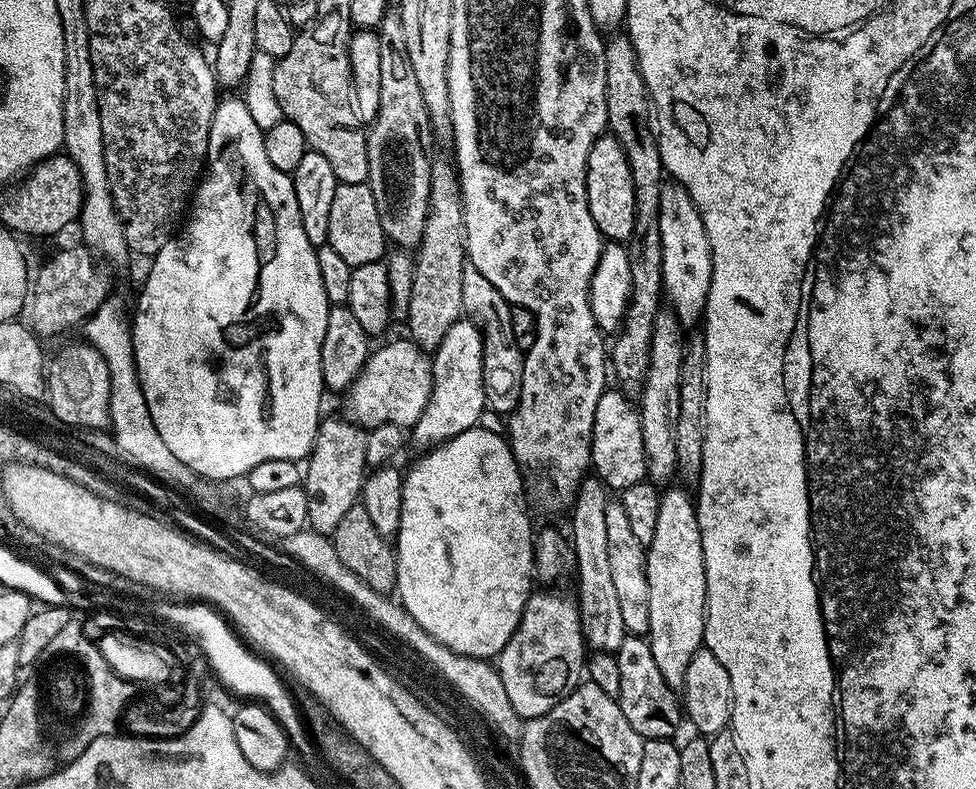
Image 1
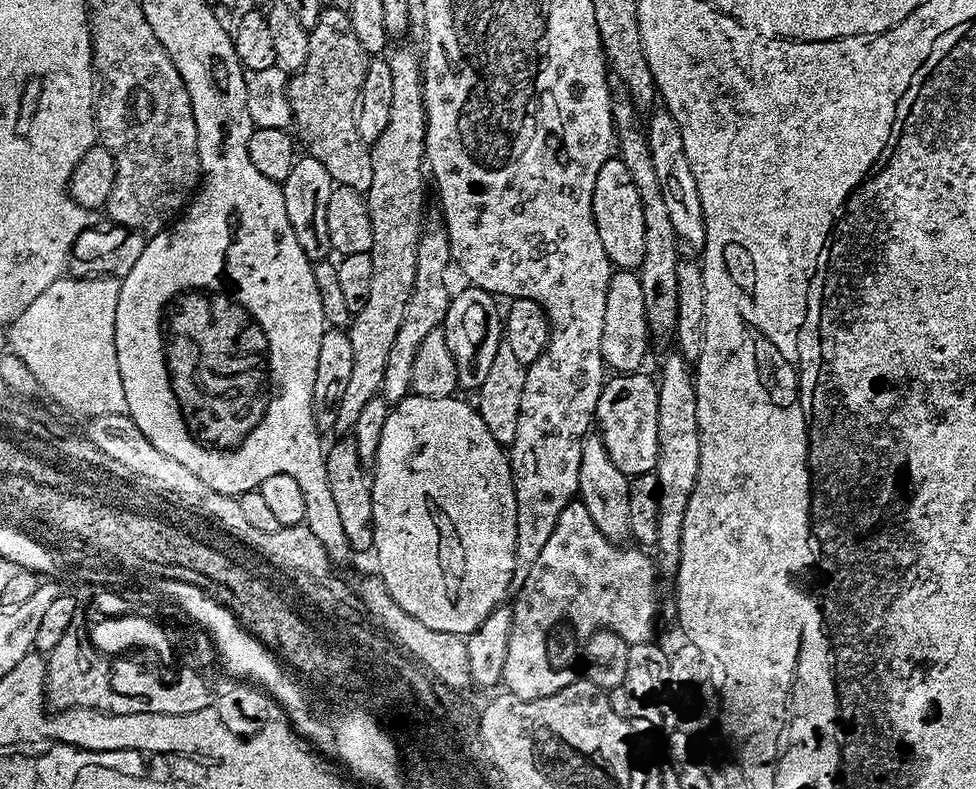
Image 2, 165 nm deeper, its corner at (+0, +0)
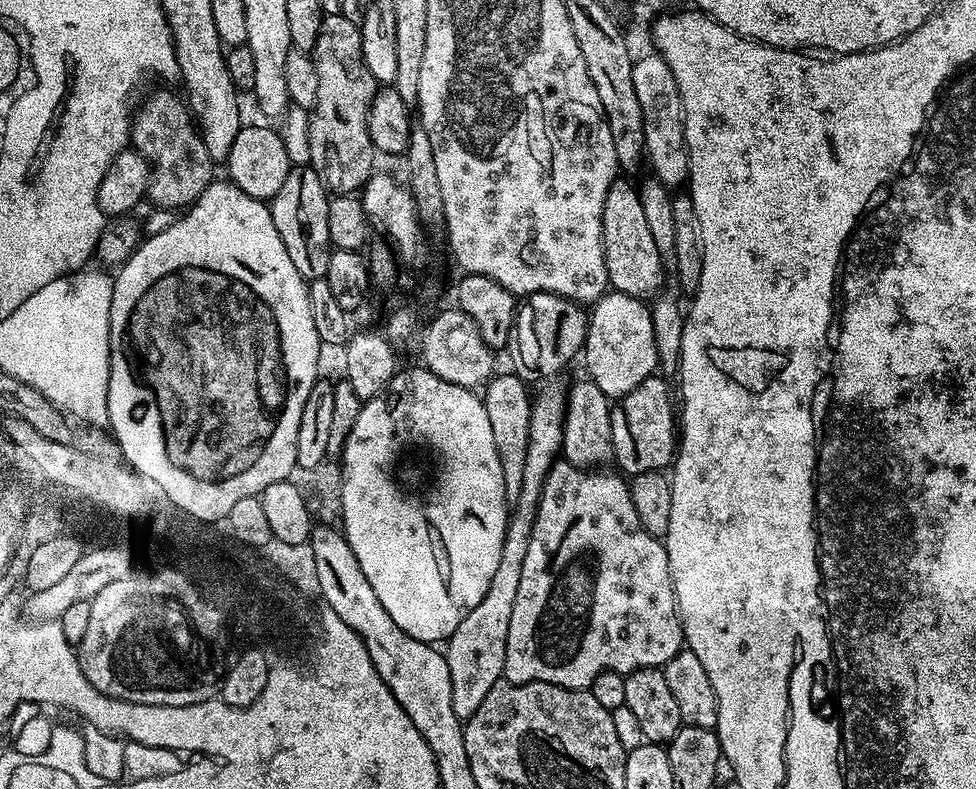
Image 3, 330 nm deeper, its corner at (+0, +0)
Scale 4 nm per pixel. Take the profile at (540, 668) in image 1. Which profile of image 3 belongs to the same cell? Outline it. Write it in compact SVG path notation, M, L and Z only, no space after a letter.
M560 458L546 474L530 546L522 561L514 614L510 614L503 675L510 684L550 682L588 690L598 674L660 668L685 647L663 539L651 536L638 522L634 502L630 502L629 481L615 471L604 471L608 470L575 468Z

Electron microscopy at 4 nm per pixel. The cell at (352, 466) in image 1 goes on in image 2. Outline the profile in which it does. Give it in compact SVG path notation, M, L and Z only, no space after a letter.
M407 47L396 48L392 56L387 57L393 85L390 122L386 122L386 130L382 130L375 144L371 145L374 178L370 178L366 199L370 210L370 226L374 226L371 250L374 274L370 277L370 299L360 312L355 313L346 329L354 350L354 366L350 370L350 382L342 394L342 406L338 406L337 433L351 433L366 402L380 395L386 362L394 347L398 328L402 326L402 318L406 315L406 306L414 290L414 274L418 270L418 242L426 223L424 143L428 115L424 109L422 56L415 47Z

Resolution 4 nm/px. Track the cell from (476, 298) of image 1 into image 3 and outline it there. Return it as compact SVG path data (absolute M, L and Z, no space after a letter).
M515 374L493 375L483 387L482 399L486 415L490 418L490 431L494 434L494 446L498 446L498 462L502 462L502 482L506 486L509 503L515 503L522 490L522 469L526 467L526 446L530 442L530 414L532 401L524 393L525 381Z

